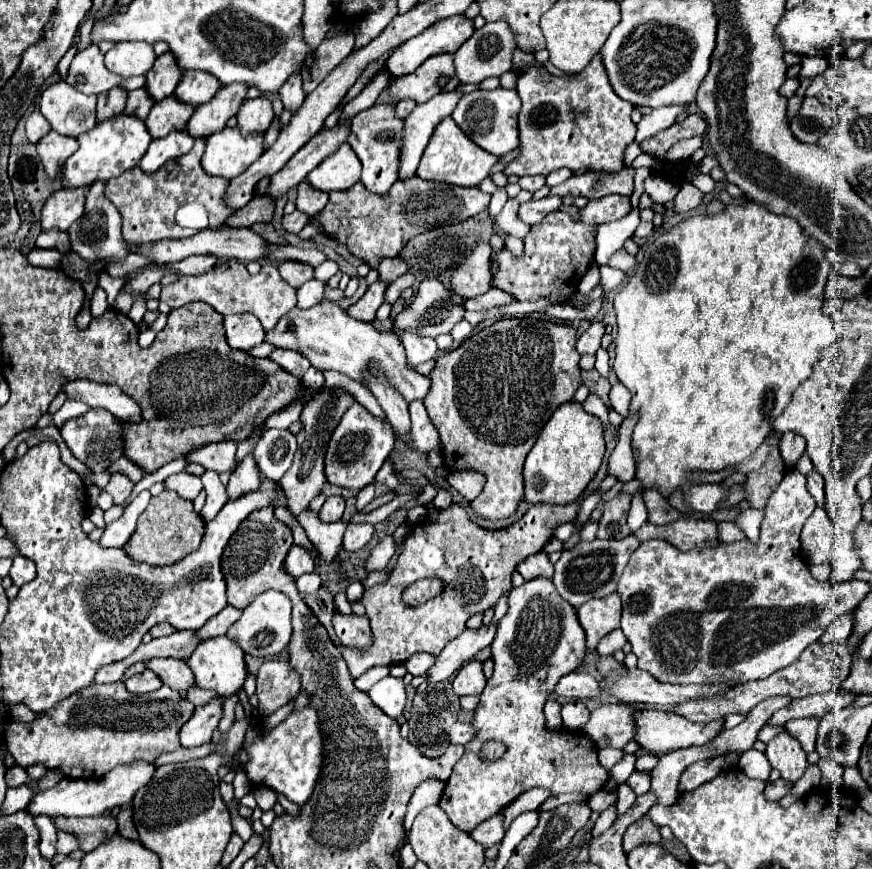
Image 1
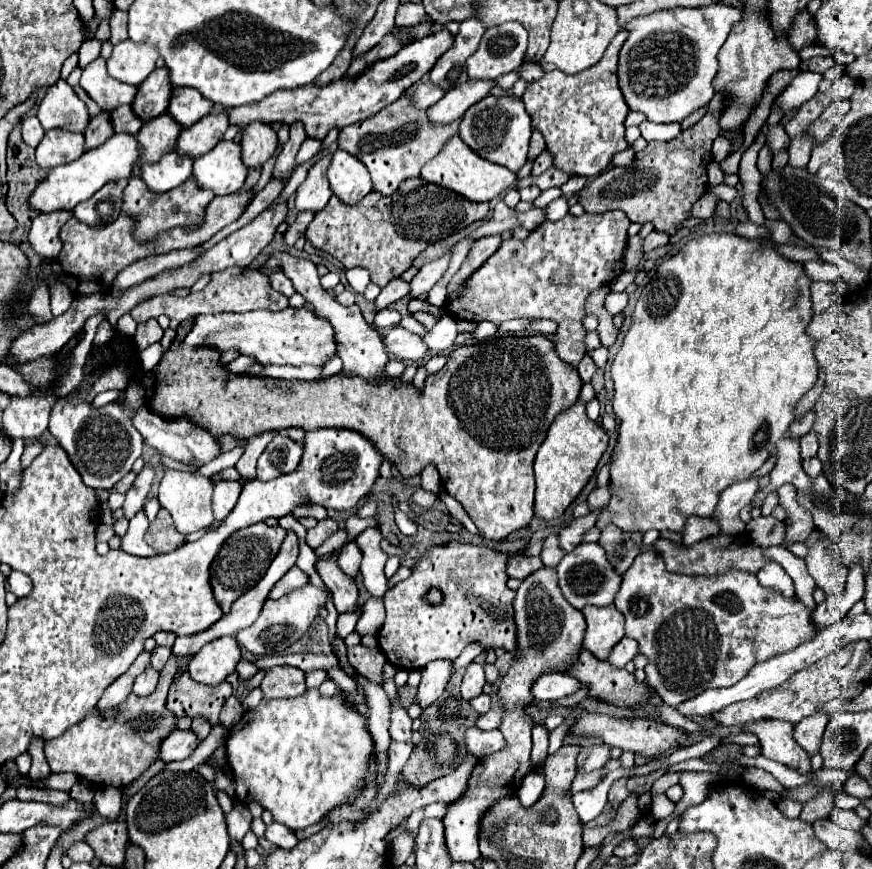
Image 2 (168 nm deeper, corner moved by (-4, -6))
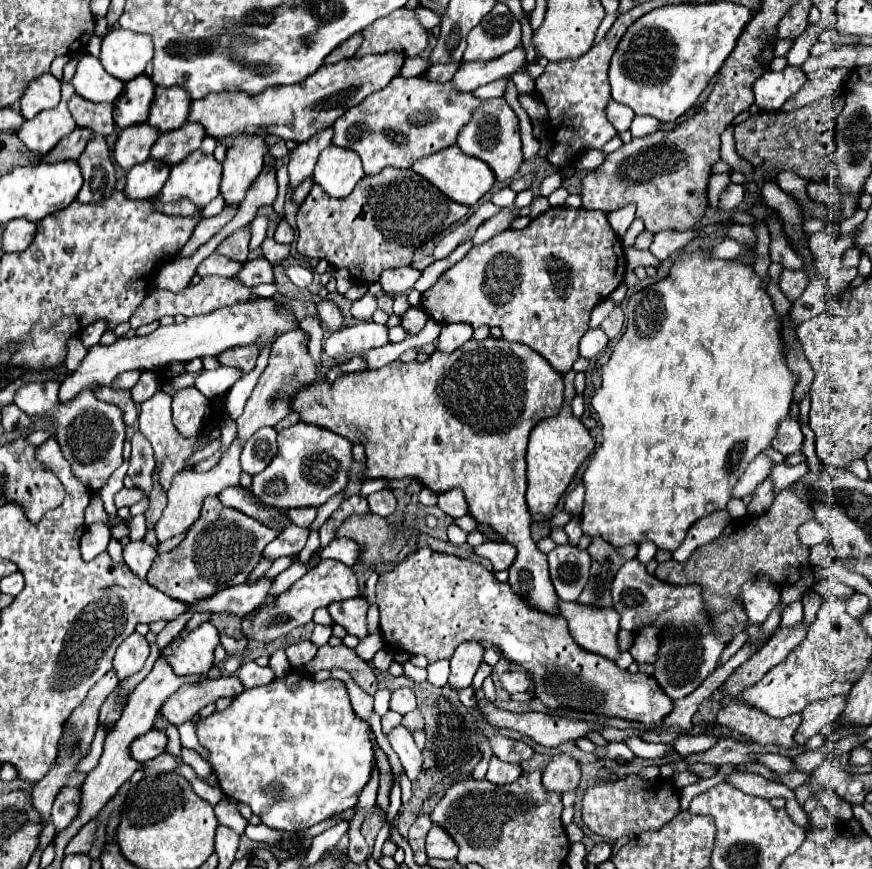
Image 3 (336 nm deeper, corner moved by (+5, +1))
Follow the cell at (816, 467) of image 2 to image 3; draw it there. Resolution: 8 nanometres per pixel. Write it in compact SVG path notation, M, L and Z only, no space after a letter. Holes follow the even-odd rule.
M785 418L779 428L777 428L777 436L771 442L771 446L775 450L779 450L783 456L791 456L791 454L801 454L803 452L803 432L797 420Z

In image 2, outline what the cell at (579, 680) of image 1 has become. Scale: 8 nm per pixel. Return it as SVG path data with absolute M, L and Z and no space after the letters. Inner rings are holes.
M544 673L532 683L532 695L540 701L542 699L544 701L560 699L578 689L580 689L578 681L574 681L574 677L570 677L566 673Z

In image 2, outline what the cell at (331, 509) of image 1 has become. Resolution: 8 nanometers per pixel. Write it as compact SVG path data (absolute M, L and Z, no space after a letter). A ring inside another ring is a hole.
M332 519L318 521L318 525L316 525L314 529L308 529L308 533L306 533L306 545L312 547L312 549L320 547L336 529L338 529L338 527L336 527L336 523L334 523Z

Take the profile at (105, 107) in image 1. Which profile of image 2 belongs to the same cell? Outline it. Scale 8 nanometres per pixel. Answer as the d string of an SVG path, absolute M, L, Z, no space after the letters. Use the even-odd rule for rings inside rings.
M100 113L98 117L94 117L86 131L84 131L84 137L86 137L86 143L84 143L84 149L90 151L90 149L96 149L102 145L102 141L110 139L114 133L114 129L110 129L110 121L106 121L106 113Z

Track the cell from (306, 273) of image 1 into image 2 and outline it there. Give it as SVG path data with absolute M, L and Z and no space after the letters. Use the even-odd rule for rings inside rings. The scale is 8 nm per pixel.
M282 271L270 273L270 285L272 285L272 289L276 289L278 293L282 293L282 295L286 295L286 297L290 297L290 295L296 293L292 281L290 281Z

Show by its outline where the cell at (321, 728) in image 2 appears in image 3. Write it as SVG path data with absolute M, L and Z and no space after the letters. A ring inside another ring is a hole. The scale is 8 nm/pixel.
M291 672L283 680L245 690L223 712L197 720L197 738L211 752L211 766L221 790L229 798L249 804L265 826L287 832L305 830L335 812L357 806L359 792L367 784L375 762L367 730L367 722L355 714L341 680L315 682L303 672Z

